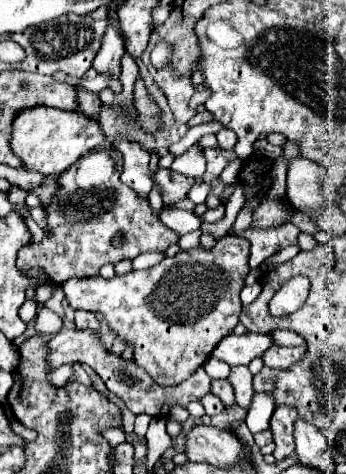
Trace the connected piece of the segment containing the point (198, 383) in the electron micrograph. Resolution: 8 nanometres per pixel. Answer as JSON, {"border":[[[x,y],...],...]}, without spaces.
{"border":[[[61,330],[49,340],[49,348],[51,348],[49,362],[53,368],[59,368],[61,364],[67,364],[67,362],[81,362],[81,364],[91,366],[103,378],[105,386],[115,396],[119,396],[133,414],[149,414],[153,418],[167,418],[171,406],[187,406],[189,402],[201,400],[205,394],[209,394],[211,382],[213,382],[213,378],[201,366],[185,382],[171,388],[163,388],[155,384],[155,380],[143,368],[139,368],[133,360],[125,360],[105,350],[101,342],[101,334],[87,332],[87,330]]]}

